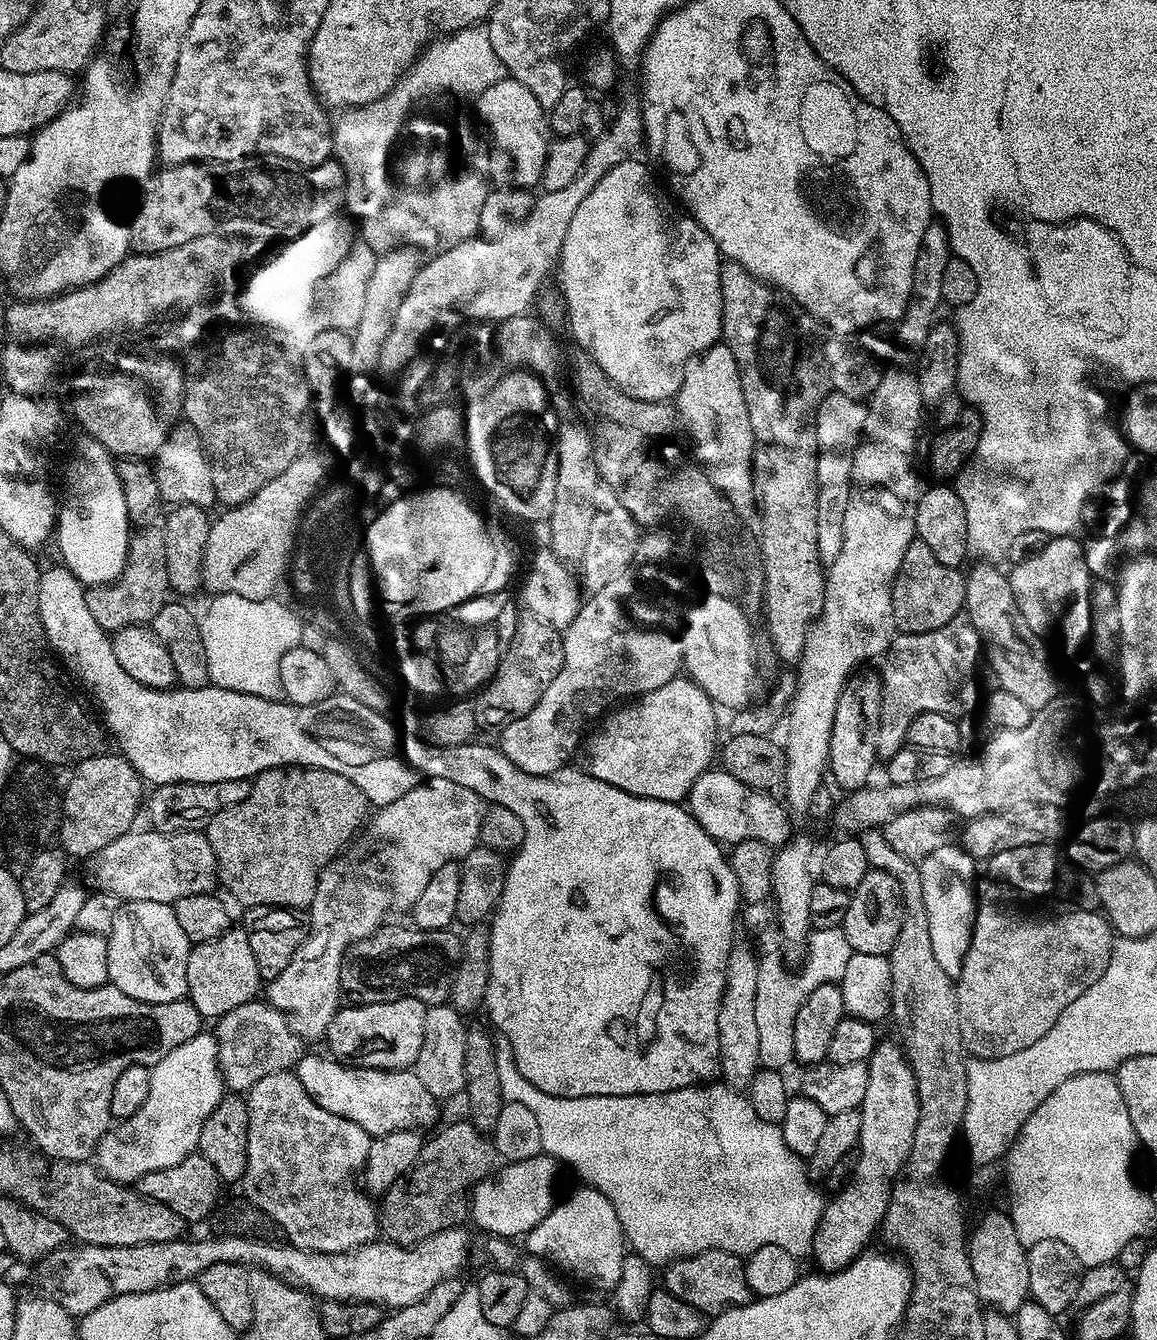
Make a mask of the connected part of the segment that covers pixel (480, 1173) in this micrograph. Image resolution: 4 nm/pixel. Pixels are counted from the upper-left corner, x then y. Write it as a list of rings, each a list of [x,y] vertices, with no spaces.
[[[467,1119],[457,1124],[444,1124],[437,1136],[428,1136],[416,1159],[417,1164],[382,1197],[379,1205],[380,1231],[393,1244],[415,1246],[447,1228],[463,1225],[470,1216],[470,1197],[479,1180],[493,1171],[498,1157],[496,1148],[485,1133],[476,1129]]]

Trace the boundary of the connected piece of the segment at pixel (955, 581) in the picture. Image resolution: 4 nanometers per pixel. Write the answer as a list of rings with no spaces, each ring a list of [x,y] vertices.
[[[918,538],[906,546],[902,566],[892,583],[892,617],[897,633],[922,634],[946,626],[946,622],[964,612],[965,598],[966,576],[960,568],[942,566],[942,562],[934,558],[934,550]]]

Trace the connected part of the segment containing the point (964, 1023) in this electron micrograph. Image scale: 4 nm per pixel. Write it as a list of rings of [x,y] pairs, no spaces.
[[[988,900],[985,904],[983,901],[977,907],[969,949],[961,974],[954,980],[960,1043],[969,1057],[977,1060],[1006,1058],[1006,1054],[1018,1054],[1018,1050],[1034,1046],[1034,1042],[1058,1022],[1062,1010],[1102,978],[1114,943],[1112,925],[1099,911],[1067,911],[1035,912],[1032,908],[1015,908],[1000,900]]]

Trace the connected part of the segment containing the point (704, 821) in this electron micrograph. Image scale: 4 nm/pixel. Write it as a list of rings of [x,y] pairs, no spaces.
[[[709,770],[700,775],[687,794],[686,807],[702,830],[724,846],[747,840],[783,846],[793,835],[792,824],[788,821],[790,813],[775,795],[754,790],[723,770]]]

